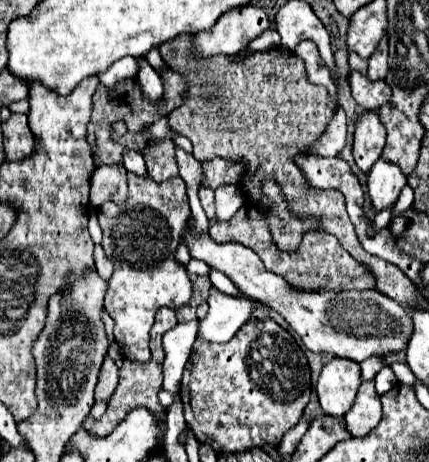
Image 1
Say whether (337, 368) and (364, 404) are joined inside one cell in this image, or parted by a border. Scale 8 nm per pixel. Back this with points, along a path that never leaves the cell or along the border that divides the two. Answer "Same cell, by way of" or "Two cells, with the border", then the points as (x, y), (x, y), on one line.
Two cells, with the border (344, 417), (351, 410), (351, 407), (353, 407), (353, 405), (355, 404), (355, 399), (362, 381)

